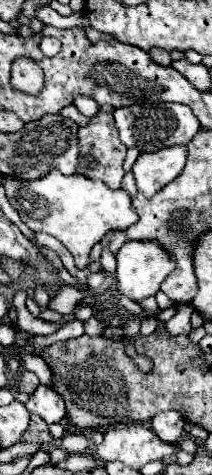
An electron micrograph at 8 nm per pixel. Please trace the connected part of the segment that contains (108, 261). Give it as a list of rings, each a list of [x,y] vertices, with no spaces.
[[[115,230],[112,232],[109,232],[100,242],[102,246],[102,254],[99,262],[101,263],[101,266],[105,272],[115,272],[116,270],[116,258],[115,256],[110,252],[108,248],[108,242],[112,235],[116,232],[119,232],[121,230]]]

